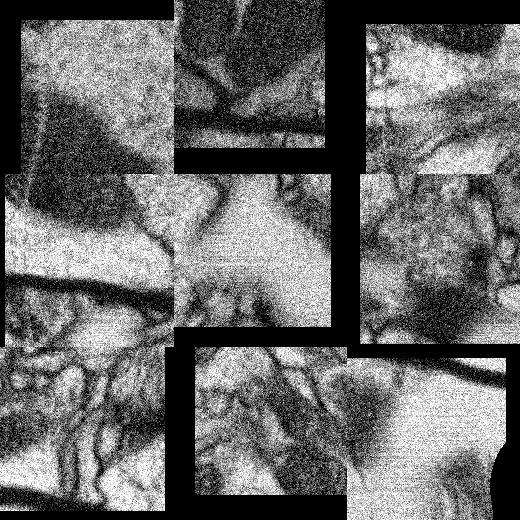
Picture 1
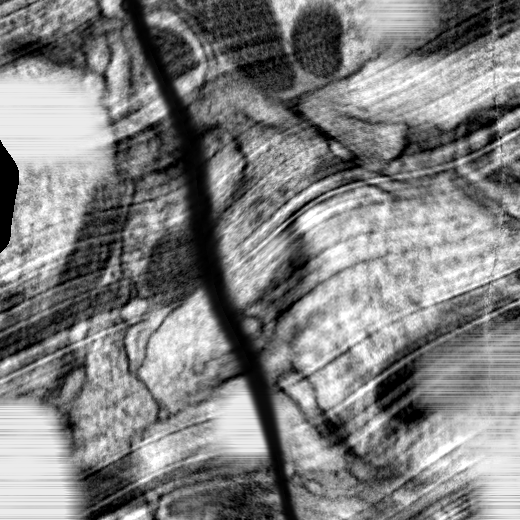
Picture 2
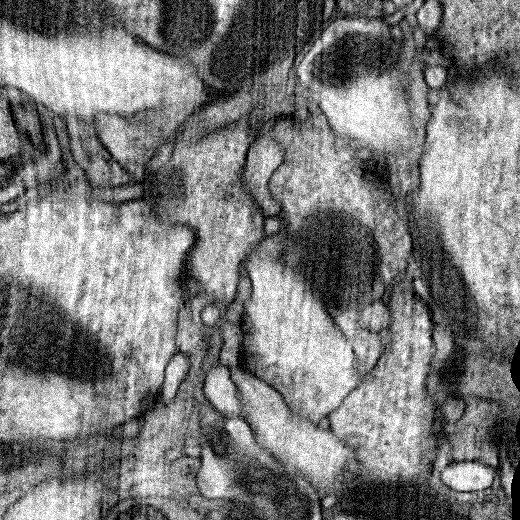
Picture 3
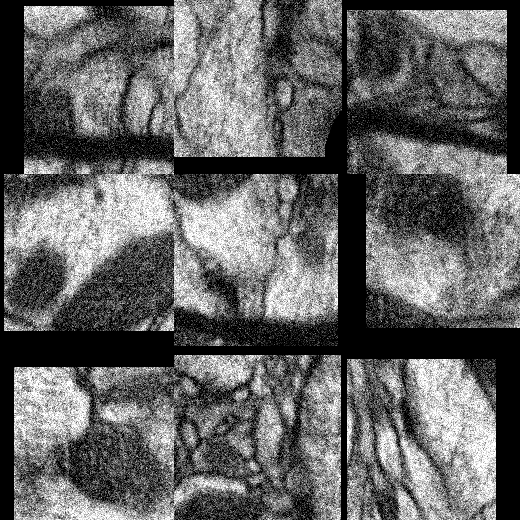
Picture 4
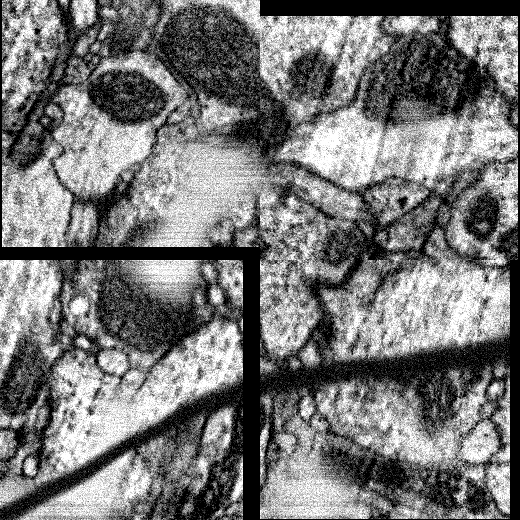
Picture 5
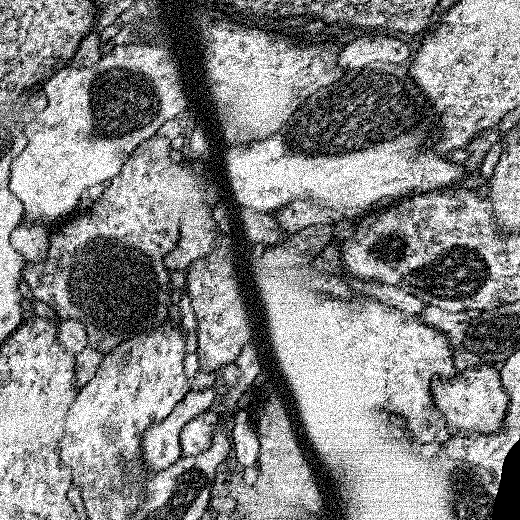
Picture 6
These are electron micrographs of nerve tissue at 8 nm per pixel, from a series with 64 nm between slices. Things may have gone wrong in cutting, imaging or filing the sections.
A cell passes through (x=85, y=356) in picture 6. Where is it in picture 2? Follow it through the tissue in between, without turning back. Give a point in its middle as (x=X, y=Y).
(x=135, y=343)

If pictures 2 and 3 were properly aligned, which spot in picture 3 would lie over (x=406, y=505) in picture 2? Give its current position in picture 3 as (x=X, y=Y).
(x=78, y=459)

